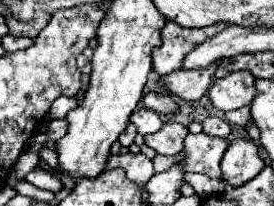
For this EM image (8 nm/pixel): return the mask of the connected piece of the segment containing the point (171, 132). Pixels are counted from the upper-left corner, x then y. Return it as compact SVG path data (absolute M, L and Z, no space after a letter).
M165 122L163 128L155 134L147 134L145 136L145 144L151 146L157 154L165 154L165 156L175 156L183 150L183 140L189 134L187 126L179 124L179 122Z

